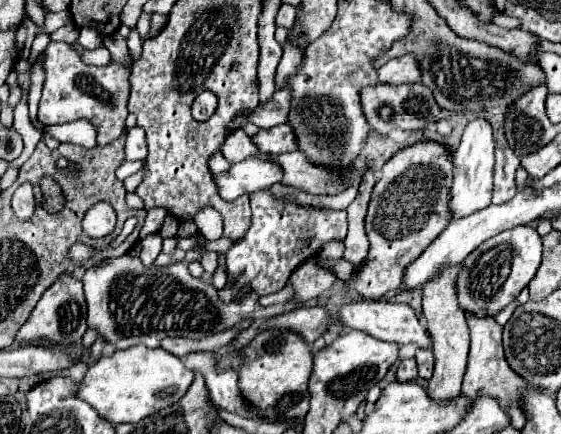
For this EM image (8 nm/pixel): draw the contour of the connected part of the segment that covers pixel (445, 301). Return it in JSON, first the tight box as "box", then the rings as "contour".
{"box":[424,268,470,400],"contour":[[[450,268],[446,276],[438,276],[434,284],[426,284],[424,288],[424,318],[426,318],[426,328],[434,340],[432,352],[436,358],[436,368],[434,376],[430,378],[426,392],[434,400],[452,400],[458,396],[462,378],[466,372],[466,356],[468,356],[468,344],[470,344],[470,330],[466,326],[466,316],[458,308],[458,298],[454,296],[454,276],[458,276],[458,268]]]}

